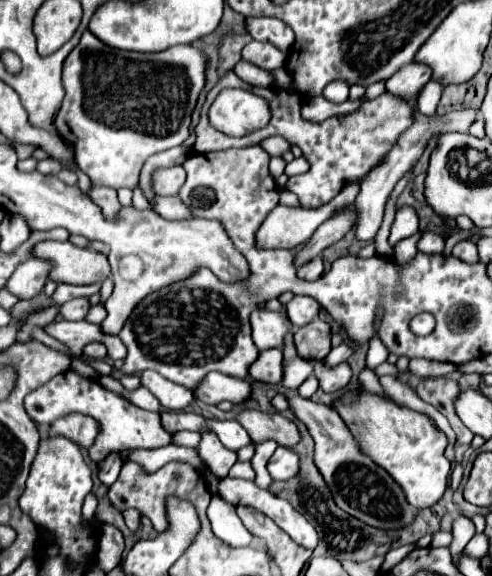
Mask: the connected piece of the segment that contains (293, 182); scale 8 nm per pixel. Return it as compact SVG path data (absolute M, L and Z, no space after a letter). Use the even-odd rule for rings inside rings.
M231 69L207 93L207 99L201 109L201 119L195 127L197 139L195 139L193 149L199 153L209 153L209 151L221 151L221 149L229 149L229 147L249 147L249 145L259 143L265 137L271 137L271 135L285 137L289 143L295 143L301 147L303 155L307 157L307 161L311 165L311 169L307 173L289 177L289 181L287 181L287 189L291 193L295 193L299 197L299 203L307 209L317 209L317 207L329 203L345 185L349 185L355 179L365 177L365 173L379 163L379 159L395 145L397 137L411 125L411 115L413 115L413 111L409 109L409 105L405 101L395 99L395 95L391 95L391 93L383 93L383 95L363 103L356 112L343 117L343 119L327 119L323 123L311 123L301 117L301 103L295 105L302 96L301 93L281 88L257 87L255 93L263 95L271 105L273 117L271 117L269 125L263 131L255 131L245 137L229 137L229 135L215 131L207 121L209 105L213 103L215 95L225 87L247 89L249 83L239 79L237 73Z

